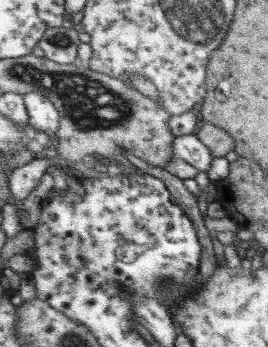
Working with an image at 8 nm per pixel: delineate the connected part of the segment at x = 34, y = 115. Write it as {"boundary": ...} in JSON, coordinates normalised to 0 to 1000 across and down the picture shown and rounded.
{"boundary":[[[142,262],[97,268],[90,280],[116,360],[175,383],[213,383],[228,369],[228,326],[209,300]]]}

